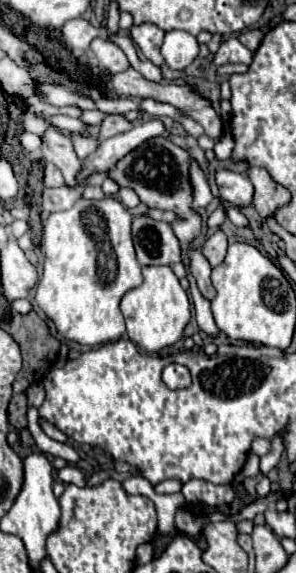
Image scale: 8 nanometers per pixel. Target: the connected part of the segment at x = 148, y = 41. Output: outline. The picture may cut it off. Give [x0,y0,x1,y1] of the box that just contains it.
[131,23,165,67]

